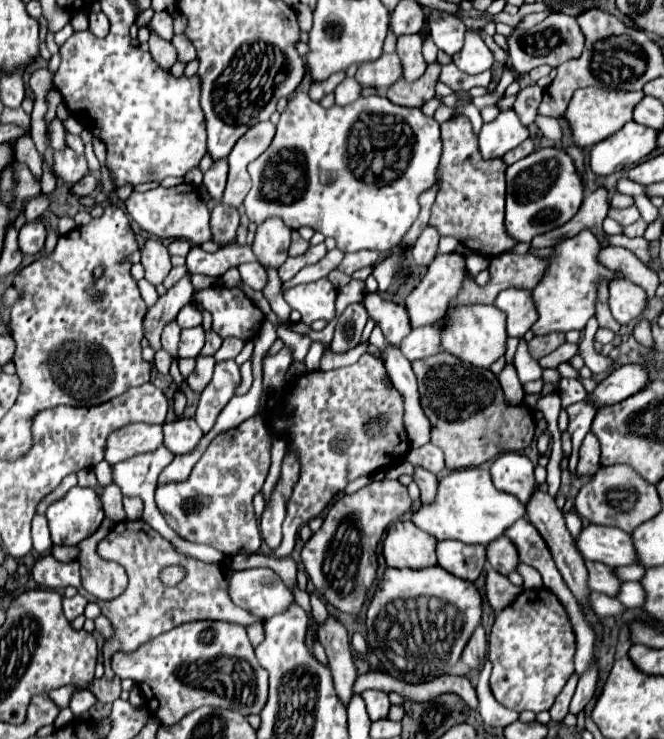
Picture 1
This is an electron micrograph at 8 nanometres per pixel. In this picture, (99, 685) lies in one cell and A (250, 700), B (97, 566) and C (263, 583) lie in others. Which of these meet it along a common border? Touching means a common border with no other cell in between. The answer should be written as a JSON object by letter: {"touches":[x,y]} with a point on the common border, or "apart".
{"A":{"touches":[165,632]},"B":{"touches":[112,561]},"C":{"touches":[236,604]}}

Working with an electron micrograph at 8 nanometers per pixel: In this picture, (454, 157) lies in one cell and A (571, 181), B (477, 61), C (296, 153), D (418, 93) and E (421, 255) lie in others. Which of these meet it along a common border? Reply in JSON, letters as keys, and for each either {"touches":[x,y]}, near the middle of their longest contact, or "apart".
{"A":{"touches":[504,208]},"B":"apart","C":{"touches":[441,153]},"D":"apart","E":{"touches":[435,228]}}

